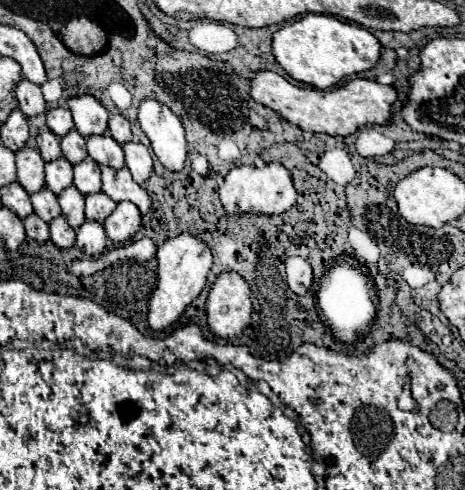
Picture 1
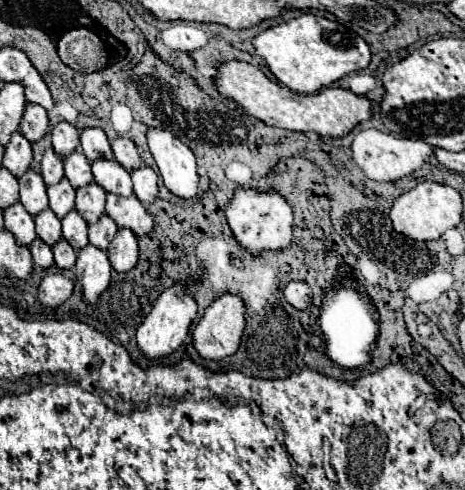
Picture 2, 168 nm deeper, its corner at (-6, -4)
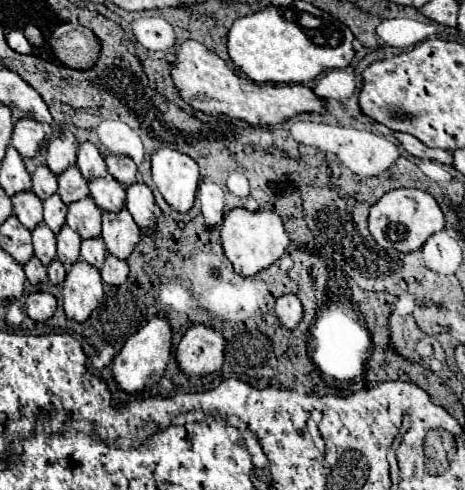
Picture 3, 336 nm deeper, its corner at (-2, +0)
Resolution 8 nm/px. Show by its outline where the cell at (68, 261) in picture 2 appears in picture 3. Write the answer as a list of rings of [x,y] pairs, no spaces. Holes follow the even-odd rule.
[[[54,259],[54,261],[48,265],[48,279],[50,279],[50,283],[52,283],[52,285],[62,285],[64,277],[66,277],[64,265],[62,265],[58,259]]]

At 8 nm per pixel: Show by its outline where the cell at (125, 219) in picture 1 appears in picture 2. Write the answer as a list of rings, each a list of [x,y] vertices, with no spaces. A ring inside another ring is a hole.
[[[118,229],[116,237],[112,239],[108,247],[108,257],[110,265],[116,271],[128,271],[136,265],[138,261],[138,237],[134,235],[132,229]]]

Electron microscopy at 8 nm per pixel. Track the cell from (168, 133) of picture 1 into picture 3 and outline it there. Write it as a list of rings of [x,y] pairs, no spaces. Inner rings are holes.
[[[158,149],[152,155],[152,179],[174,211],[188,213],[192,209],[200,181],[194,159],[174,149]]]

